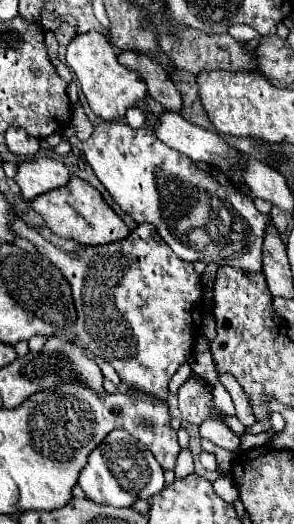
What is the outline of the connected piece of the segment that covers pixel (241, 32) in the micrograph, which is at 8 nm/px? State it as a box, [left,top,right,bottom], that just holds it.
[229,24,261,42]

